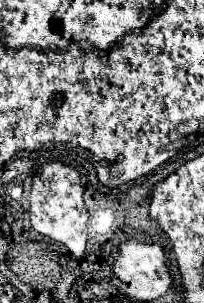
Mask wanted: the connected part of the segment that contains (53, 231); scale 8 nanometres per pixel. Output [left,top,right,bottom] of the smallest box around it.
[29,163,89,259]

